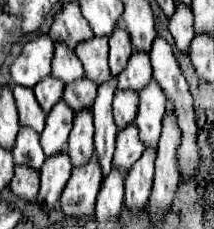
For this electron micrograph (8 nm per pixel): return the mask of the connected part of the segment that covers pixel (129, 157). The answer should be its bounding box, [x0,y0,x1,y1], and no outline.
[113,124,143,174]

